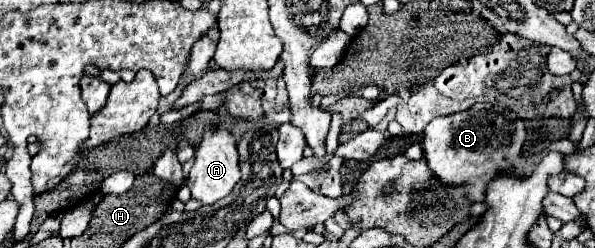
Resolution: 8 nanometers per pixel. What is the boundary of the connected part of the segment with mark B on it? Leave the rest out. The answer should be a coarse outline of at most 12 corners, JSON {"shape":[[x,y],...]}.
{"shape":[[493,104],[431,120],[423,158],[483,202],[501,170],[529,174],[523,120]]}

